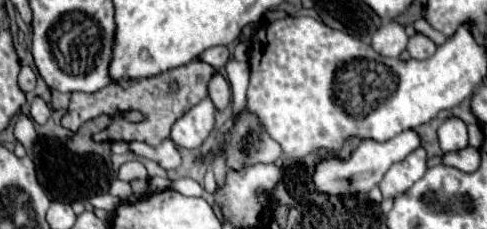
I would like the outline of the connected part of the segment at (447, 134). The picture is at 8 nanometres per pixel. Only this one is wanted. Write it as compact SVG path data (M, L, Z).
M451 116L447 118L441 128L439 128L439 148L443 150L443 154L449 152L459 152L463 148L467 148L467 126L463 120Z

